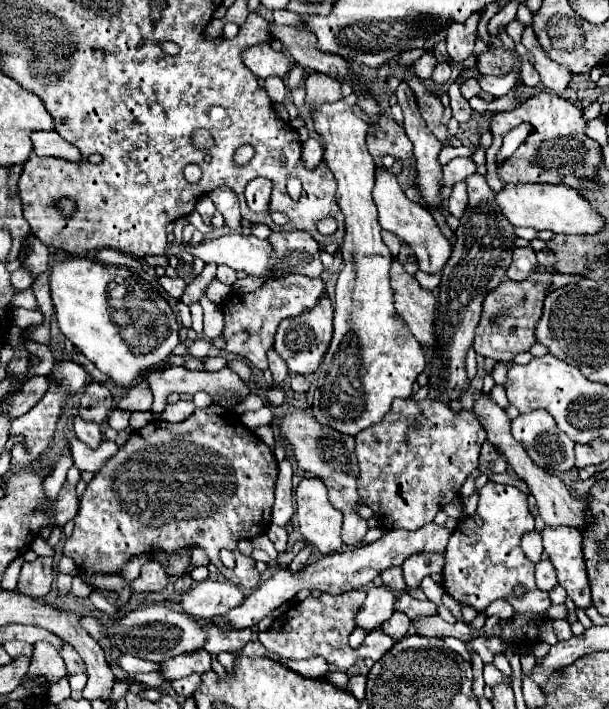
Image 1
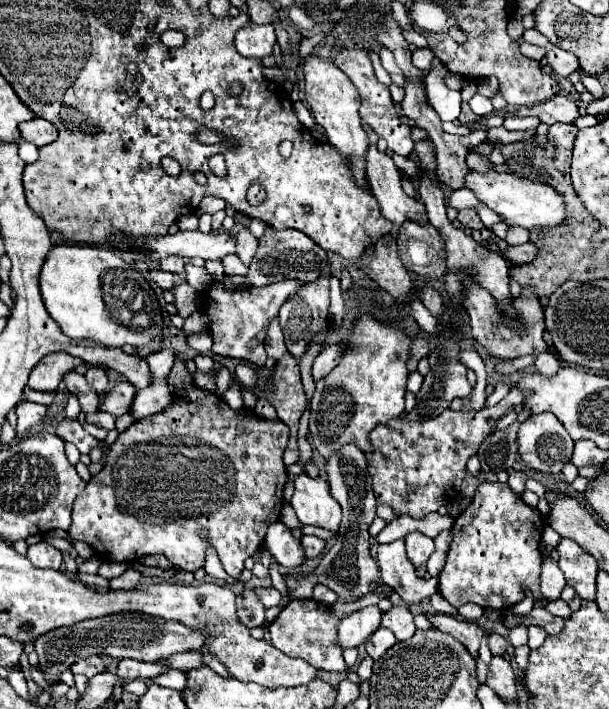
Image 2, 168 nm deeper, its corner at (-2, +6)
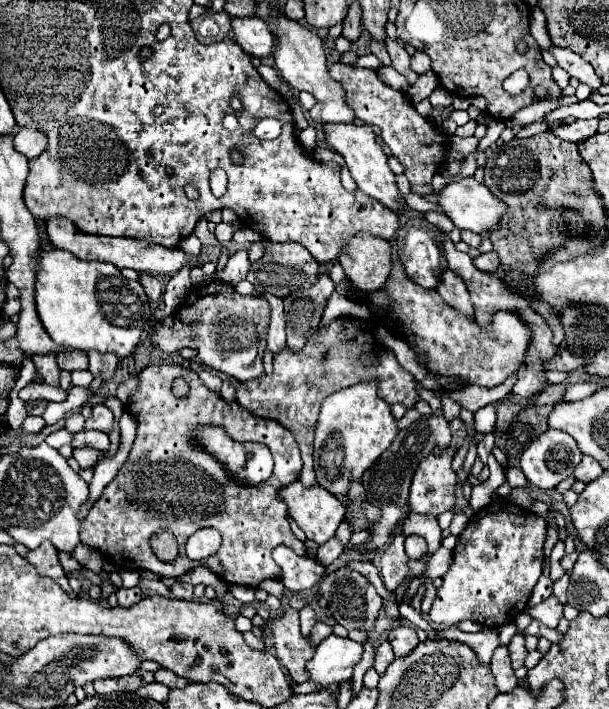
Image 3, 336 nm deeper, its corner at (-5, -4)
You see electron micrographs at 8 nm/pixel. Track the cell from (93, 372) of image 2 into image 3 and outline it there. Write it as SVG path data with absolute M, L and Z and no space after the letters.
M104 354L104 356L88 356L90 358L90 372L94 378L102 378L104 382L108 382L114 372L116 372L116 364L118 364L118 358L116 354Z

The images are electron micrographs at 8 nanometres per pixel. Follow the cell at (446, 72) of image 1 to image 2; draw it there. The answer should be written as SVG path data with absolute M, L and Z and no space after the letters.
M431 74L425 78L427 84L427 98L433 110L439 114L441 120L457 120L461 112L461 102L457 102L457 92L449 90L443 82L443 76Z

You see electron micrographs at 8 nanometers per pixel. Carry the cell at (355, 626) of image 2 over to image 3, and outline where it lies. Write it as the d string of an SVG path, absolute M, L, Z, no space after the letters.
M328 636L316 648L314 658L308 662L308 672L318 686L340 684L352 678L352 668L360 662L364 646L342 636Z

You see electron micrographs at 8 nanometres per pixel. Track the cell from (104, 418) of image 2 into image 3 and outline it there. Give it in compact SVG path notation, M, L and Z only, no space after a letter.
M80 430L76 434L76 440L72 442L74 448L82 448L84 444L90 444L92 448L98 448L106 452L110 448L110 436L106 432L96 432L96 430Z

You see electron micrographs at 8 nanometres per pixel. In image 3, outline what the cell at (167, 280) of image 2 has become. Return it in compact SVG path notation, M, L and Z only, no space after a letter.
M140 274L140 284L144 286L144 292L148 294L150 300L160 300L162 298L162 284L158 278L150 276L150 274Z

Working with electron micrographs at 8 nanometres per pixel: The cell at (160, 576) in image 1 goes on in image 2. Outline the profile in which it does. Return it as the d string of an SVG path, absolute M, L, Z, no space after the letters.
M125 570L121 576L117 576L117 578L113 578L111 580L111 588L113 590L119 590L119 588L127 588L127 590L131 590L131 588L135 588L137 584L139 584L139 580L141 580L141 574L137 572L137 570Z

